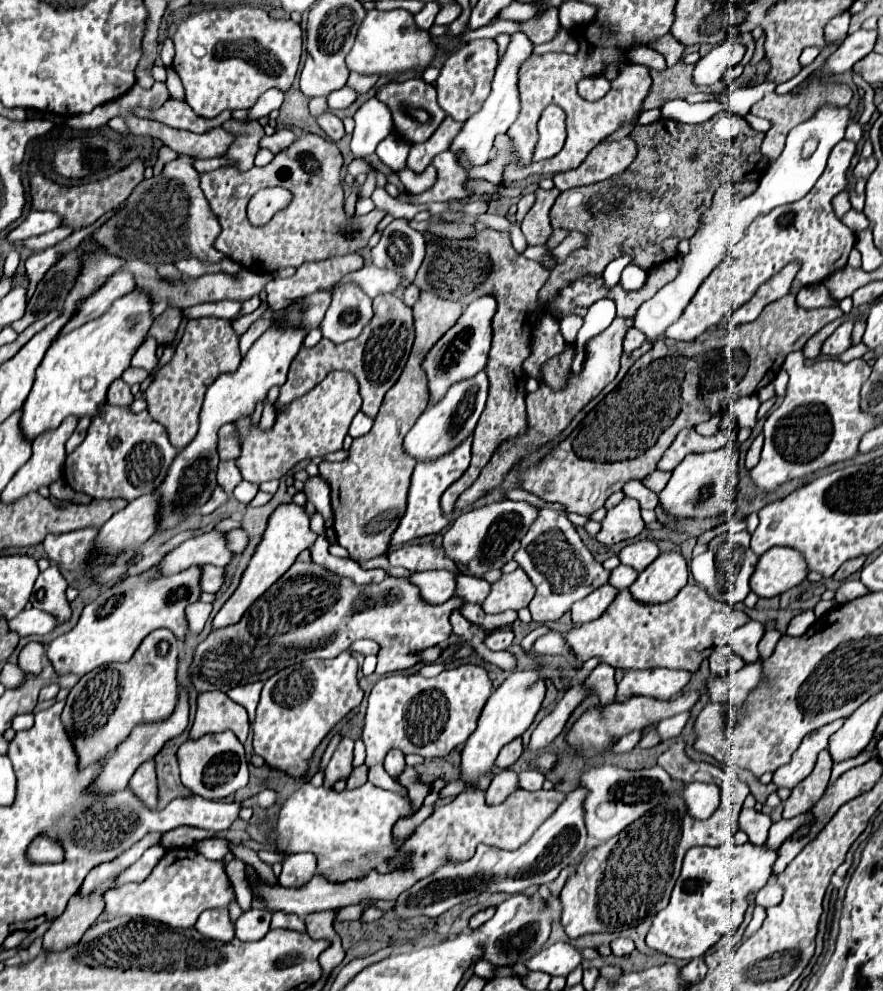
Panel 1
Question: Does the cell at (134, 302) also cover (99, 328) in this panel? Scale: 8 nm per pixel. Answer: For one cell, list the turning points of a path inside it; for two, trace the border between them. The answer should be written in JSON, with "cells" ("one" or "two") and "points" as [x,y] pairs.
{"cells":"one","points":[[117,318]]}

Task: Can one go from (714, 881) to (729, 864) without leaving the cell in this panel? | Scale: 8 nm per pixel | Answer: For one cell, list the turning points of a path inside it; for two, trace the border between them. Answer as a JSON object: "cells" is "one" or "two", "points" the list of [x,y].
{"cells":"one","points":[[722,873]]}

